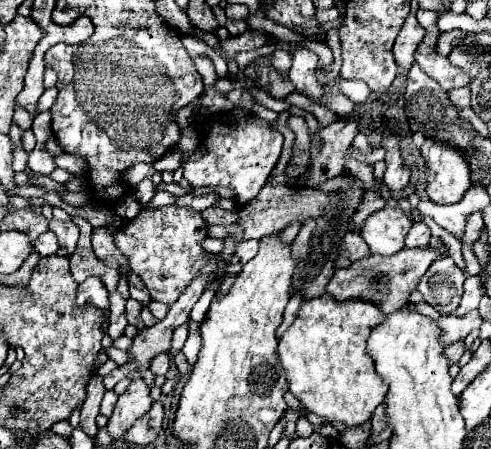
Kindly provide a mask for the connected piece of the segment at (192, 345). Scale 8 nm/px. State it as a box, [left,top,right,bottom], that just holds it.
[182,320,202,377]

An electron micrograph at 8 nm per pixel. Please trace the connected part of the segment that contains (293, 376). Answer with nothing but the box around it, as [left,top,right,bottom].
[279,293,387,427]

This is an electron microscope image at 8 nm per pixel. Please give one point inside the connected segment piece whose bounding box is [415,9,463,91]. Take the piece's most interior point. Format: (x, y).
(431, 63)

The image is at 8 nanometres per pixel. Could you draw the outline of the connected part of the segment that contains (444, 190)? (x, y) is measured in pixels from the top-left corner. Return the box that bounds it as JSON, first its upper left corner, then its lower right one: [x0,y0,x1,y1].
[421,139,471,205]

